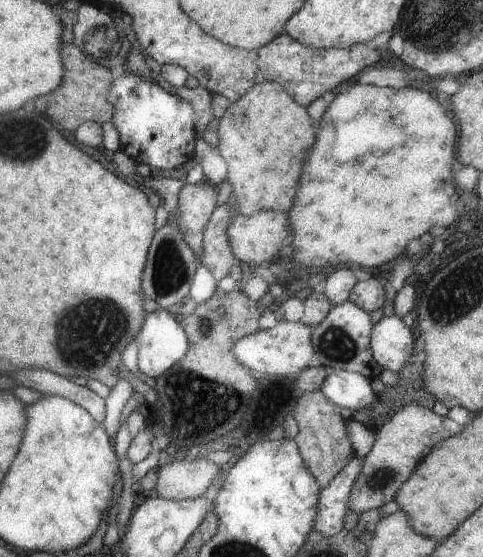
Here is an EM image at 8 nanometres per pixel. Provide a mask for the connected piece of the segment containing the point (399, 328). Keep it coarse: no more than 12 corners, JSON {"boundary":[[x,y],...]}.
{"boundary":[[398,315],[373,326],[371,347],[384,369],[402,372],[414,336]]}

